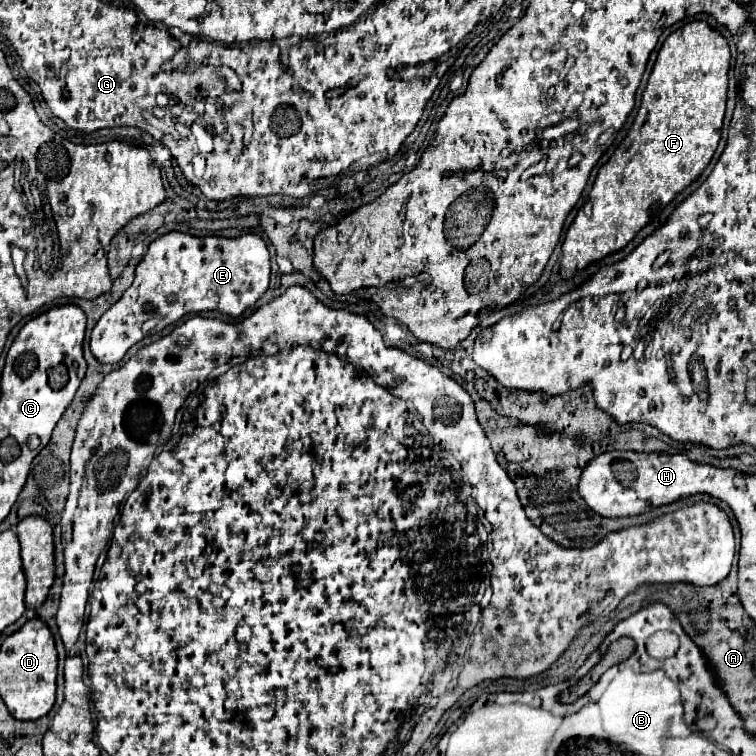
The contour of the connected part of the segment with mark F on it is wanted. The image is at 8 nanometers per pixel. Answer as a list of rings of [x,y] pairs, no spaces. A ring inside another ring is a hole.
[[[691,21],[665,39],[631,133],[599,169],[593,183],[591,215],[579,211],[567,229],[559,259],[563,277],[623,249],[649,223],[649,209],[655,201],[667,205],[709,165],[721,139],[729,65],[729,43],[707,21]]]

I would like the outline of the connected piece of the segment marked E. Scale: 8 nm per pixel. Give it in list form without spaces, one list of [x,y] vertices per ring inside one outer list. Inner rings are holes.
[[[169,231],[149,245],[137,265],[133,285],[93,327],[91,353],[103,365],[119,363],[125,353],[143,339],[141,325],[149,319],[159,319],[157,327],[161,329],[177,323],[187,313],[219,311],[239,317],[267,291],[269,273],[269,251],[259,235],[247,233],[237,239],[225,239]]]

